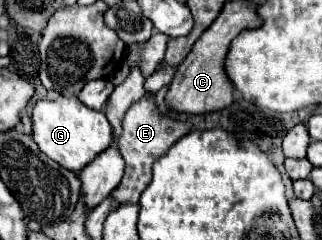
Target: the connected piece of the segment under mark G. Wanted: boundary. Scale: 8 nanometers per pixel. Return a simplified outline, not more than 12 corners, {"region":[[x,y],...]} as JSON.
{"region":[[114,84],[36,102],[32,138],[72,172],[112,142]]}

